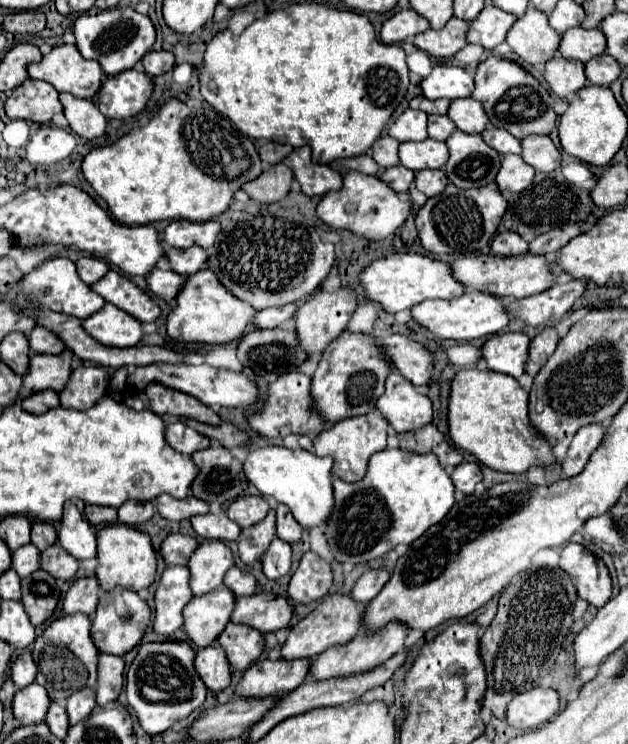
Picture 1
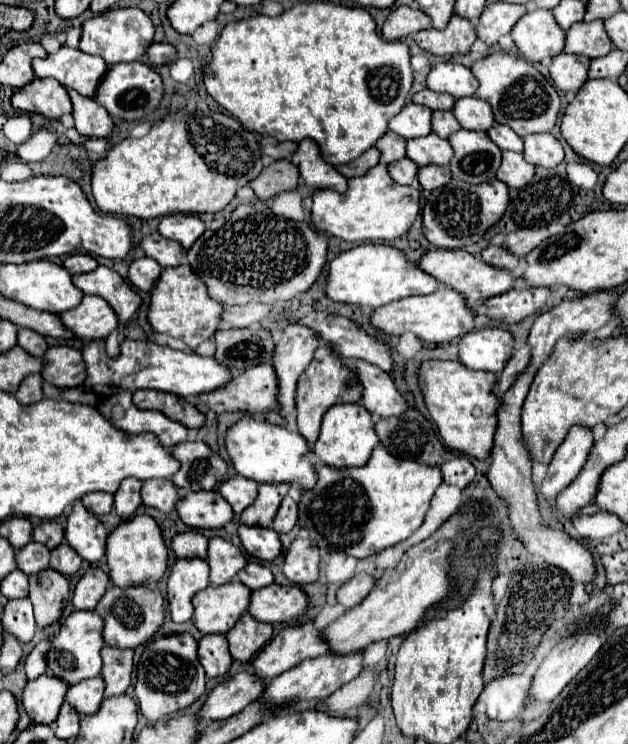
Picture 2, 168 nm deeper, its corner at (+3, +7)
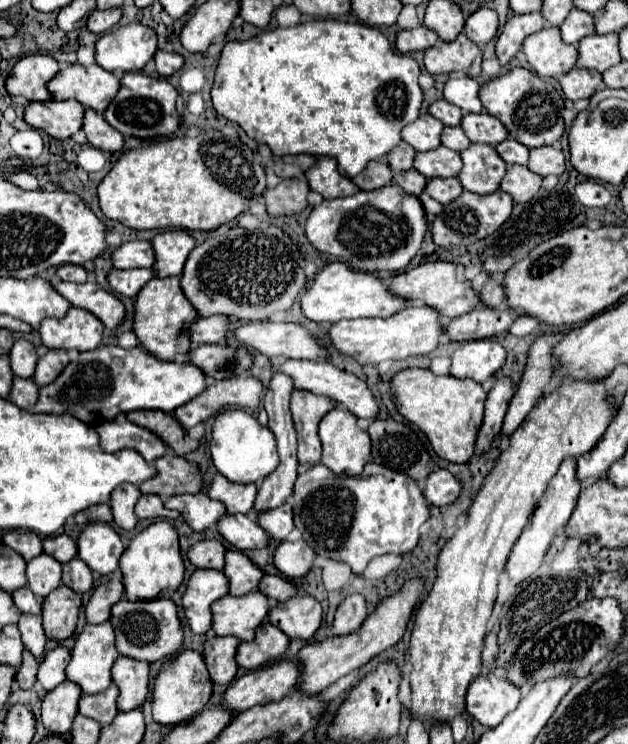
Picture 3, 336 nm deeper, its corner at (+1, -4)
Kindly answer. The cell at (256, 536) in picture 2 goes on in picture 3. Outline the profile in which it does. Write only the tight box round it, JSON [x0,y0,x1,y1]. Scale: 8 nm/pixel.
[218,514,270,552]

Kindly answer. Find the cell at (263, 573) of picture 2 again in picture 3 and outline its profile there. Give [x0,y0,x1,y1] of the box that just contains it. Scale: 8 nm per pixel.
[258,576,296,602]

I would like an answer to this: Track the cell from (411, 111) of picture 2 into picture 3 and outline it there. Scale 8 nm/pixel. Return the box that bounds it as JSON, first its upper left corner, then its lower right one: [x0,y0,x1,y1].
[402,114,444,152]

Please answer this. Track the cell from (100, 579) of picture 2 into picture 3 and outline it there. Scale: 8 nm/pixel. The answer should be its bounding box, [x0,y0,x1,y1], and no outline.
[84,580,124,624]

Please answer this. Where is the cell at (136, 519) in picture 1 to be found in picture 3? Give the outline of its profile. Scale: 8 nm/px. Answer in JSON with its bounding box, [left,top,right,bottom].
[110,484,140,530]

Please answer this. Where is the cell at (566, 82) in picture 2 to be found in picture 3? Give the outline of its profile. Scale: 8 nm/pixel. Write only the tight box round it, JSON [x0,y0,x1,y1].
[560,68,602,102]

